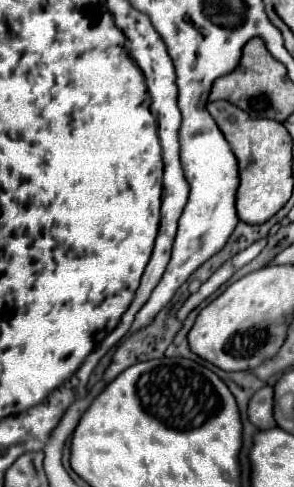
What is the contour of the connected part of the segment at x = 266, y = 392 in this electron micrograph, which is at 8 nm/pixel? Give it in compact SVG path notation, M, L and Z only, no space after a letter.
M267 385L259 389L249 401L249 421L255 423L259 429L277 427L277 421L273 415L273 395L275 395L275 389Z

